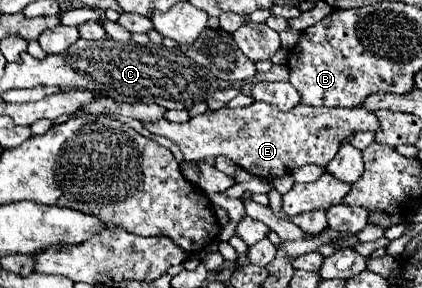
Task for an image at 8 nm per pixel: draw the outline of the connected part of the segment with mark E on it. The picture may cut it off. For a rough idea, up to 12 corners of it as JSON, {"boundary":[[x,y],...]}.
{"boundary":[[223,106],[143,122],[185,160],[255,176],[327,166],[379,120],[363,108]]}

